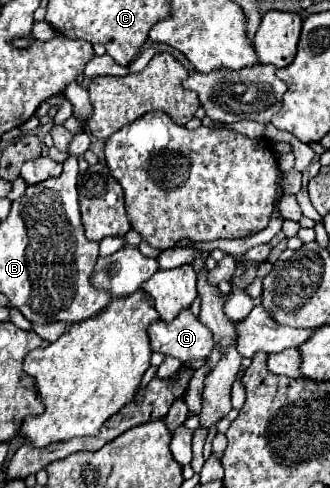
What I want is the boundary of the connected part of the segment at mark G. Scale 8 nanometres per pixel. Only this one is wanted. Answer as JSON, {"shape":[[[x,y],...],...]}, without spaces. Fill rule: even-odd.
{"shape":[[[189,309],[181,311],[173,321],[153,321],[149,327],[151,349],[165,357],[175,357],[183,365],[205,361],[213,351],[213,333],[191,315]]]}

